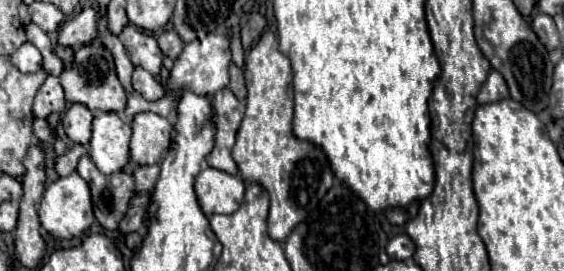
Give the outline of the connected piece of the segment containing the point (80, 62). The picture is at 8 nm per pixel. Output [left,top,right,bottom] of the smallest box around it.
[61,44,125,112]

